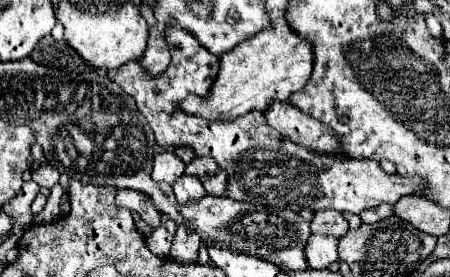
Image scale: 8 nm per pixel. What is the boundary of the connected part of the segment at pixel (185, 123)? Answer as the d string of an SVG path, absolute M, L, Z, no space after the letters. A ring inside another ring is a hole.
M177 24L165 28L165 42L171 52L171 64L165 70L165 74L157 74L157 78L153 78L151 74L145 74L145 70L141 70L139 60L133 60L133 62L127 62L125 66L119 66L117 70L109 70L107 76L113 82L117 82L117 86L121 86L123 92L127 92L131 98L135 98L137 108L147 118L149 126L153 128L155 140L159 146L189 146L189 148L193 148L195 156L213 156L215 162L219 162L219 166L229 172L229 182L227 182L227 190L225 190L227 198L241 200L241 202L257 202L263 206L291 208L297 212L299 210L317 212L323 208L337 210L341 214L351 212L351 214L345 214L345 218L347 218L351 230L355 230L361 226L361 218L357 216L361 210L377 206L381 202L395 204L397 198L417 194L419 188L423 186L423 180L419 176L401 178L399 174L391 174L391 176L385 174L375 160L341 158L341 156L317 154L315 150L307 150L305 146L291 142L289 138L285 138L283 134L279 134L277 130L267 126L263 114L257 110L251 110L249 114L229 120L229 122L205 122L205 118L201 118L201 116L185 114L179 108L179 104L189 94L197 94L197 96L209 94L209 88L213 86L213 82L217 78L219 58L215 54L209 54L209 50L205 50L205 46L201 46L201 42L197 42L197 38L193 38L193 34L189 34L189 30L185 30Z

